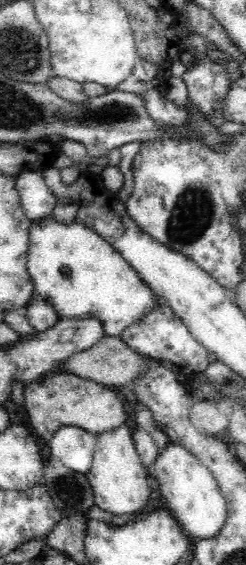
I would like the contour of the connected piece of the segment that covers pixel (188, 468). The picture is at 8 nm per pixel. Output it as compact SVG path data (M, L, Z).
M170 440L156 457L154 470L165 504L186 534L198 539L216 536L227 519L227 502L203 460L197 459L185 446Z

